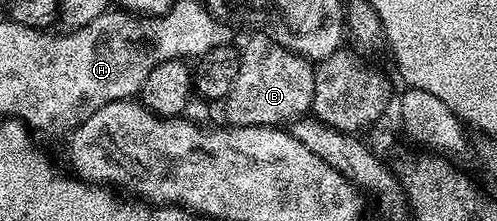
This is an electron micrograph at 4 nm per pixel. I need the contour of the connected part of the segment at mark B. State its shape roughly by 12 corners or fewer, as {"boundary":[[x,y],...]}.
{"boundary":[[269,34],[240,47],[224,99],[236,127],[312,108],[315,64]]}

